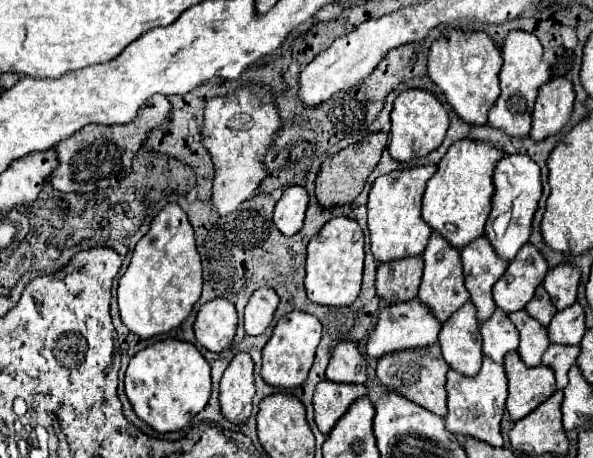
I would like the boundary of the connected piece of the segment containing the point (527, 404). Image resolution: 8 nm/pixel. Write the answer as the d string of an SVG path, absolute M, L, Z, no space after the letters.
M515 350L505 354L503 368L509 380L509 396L505 408L511 420L525 418L555 392L553 370L545 364L527 368Z

